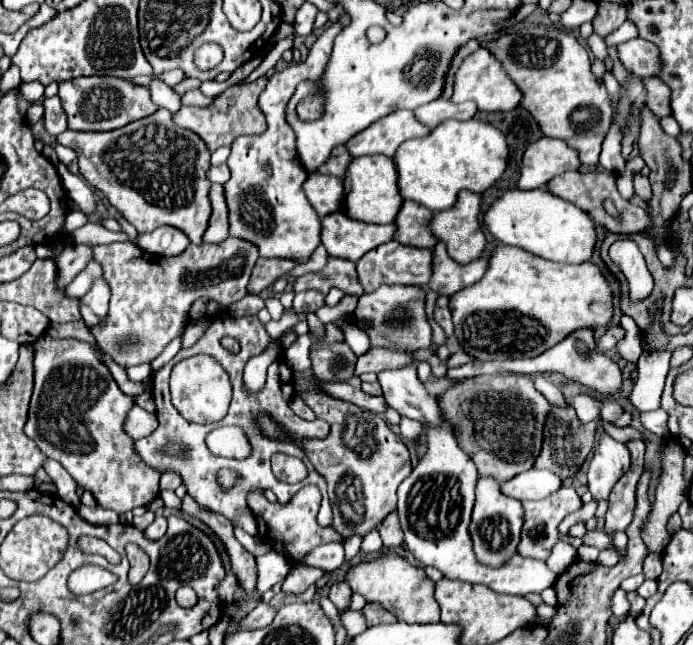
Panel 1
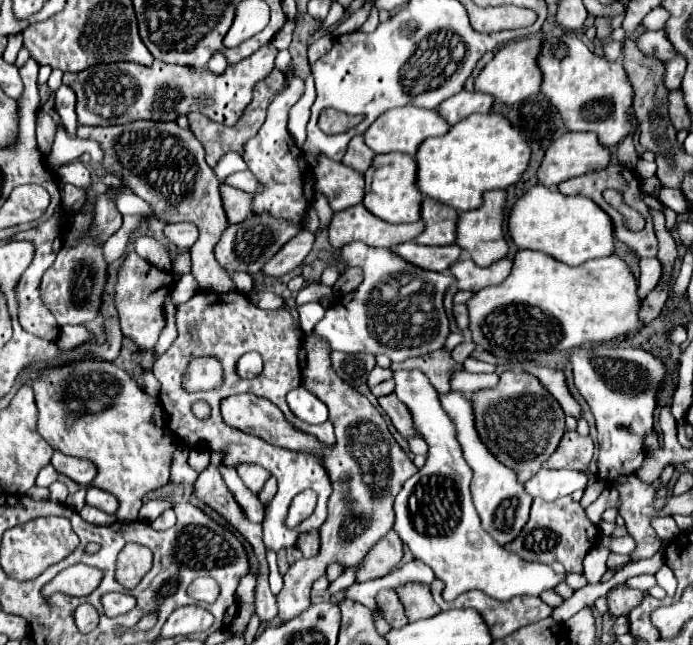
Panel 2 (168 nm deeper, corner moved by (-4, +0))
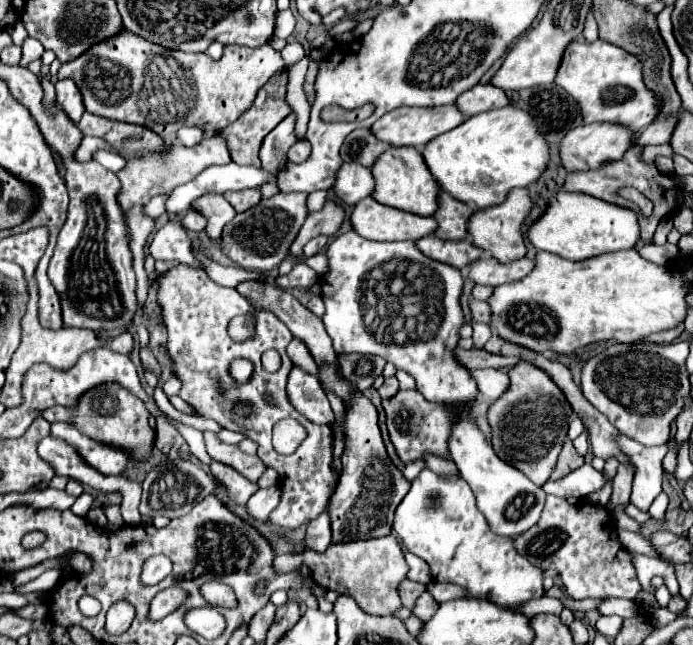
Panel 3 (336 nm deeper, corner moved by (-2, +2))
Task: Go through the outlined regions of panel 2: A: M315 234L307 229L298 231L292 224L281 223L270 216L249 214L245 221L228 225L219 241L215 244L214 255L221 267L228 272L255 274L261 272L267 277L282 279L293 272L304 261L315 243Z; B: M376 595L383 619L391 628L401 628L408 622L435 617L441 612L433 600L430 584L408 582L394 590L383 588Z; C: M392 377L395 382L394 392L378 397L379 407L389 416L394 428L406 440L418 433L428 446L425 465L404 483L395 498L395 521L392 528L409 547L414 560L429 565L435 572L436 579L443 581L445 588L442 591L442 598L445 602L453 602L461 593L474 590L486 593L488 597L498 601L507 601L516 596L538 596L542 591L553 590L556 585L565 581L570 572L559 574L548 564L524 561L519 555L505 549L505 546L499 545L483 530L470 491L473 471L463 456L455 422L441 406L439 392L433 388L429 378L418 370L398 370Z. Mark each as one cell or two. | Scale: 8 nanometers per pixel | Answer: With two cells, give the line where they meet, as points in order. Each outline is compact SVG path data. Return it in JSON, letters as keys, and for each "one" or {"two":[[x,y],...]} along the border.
{"A":{"two":[[297,230],[277,251],[260,271]]},"B":{"two":[[394,589],[402,605],[408,621]]},"C":{"two":[[394,392],[406,406],[407,412],[411,417],[411,424],[417,432]]}}

